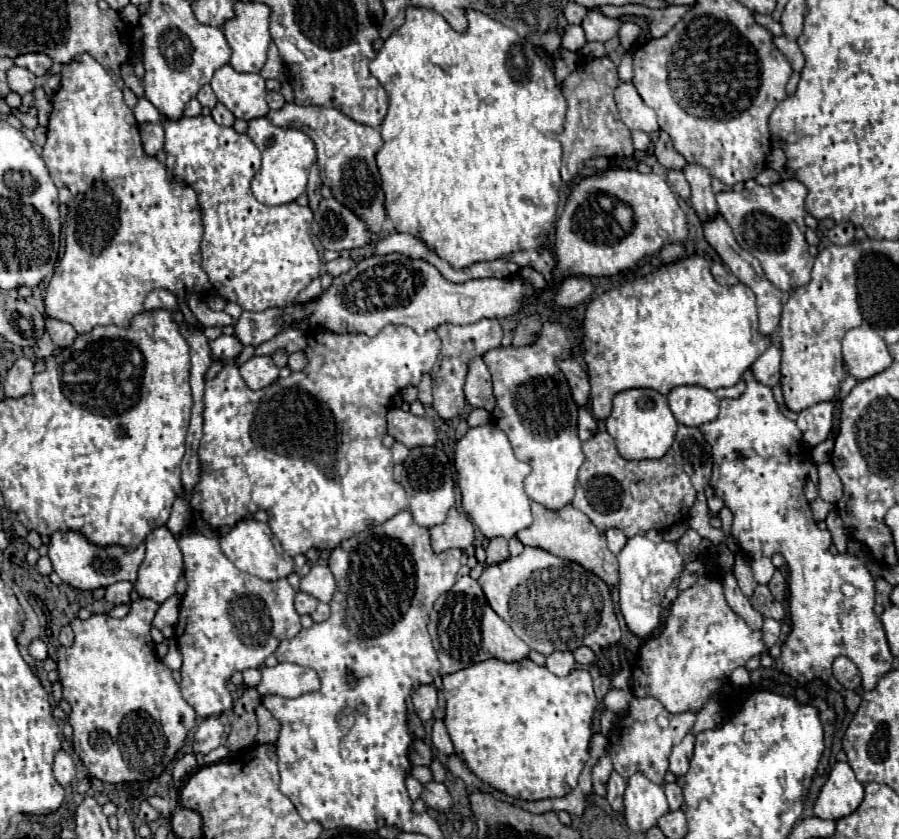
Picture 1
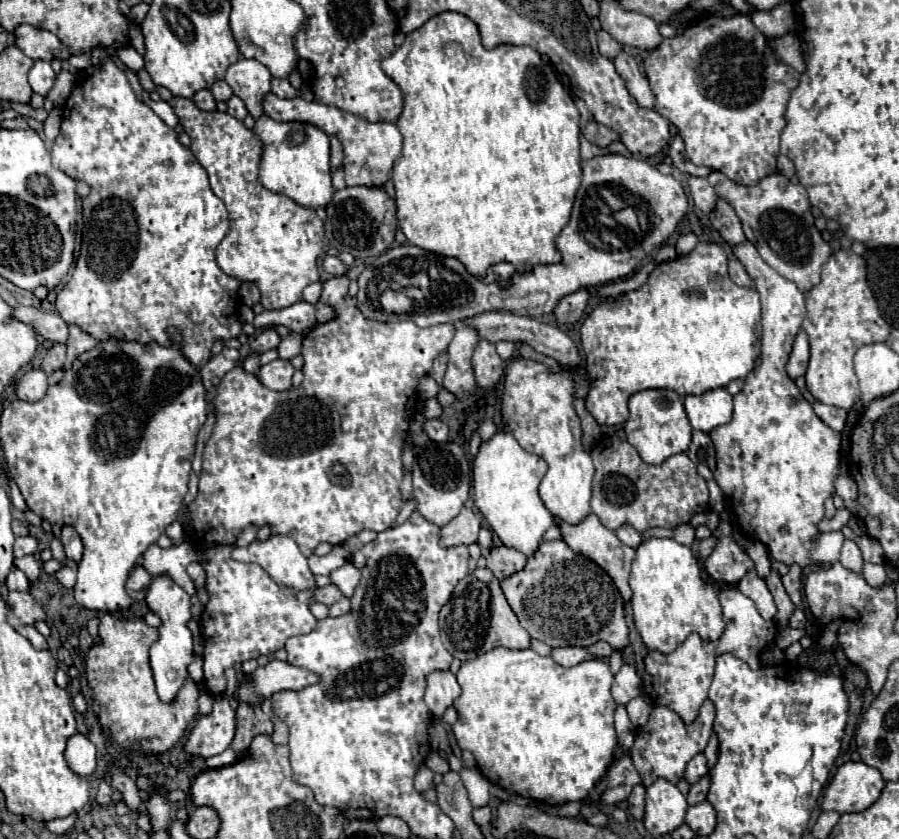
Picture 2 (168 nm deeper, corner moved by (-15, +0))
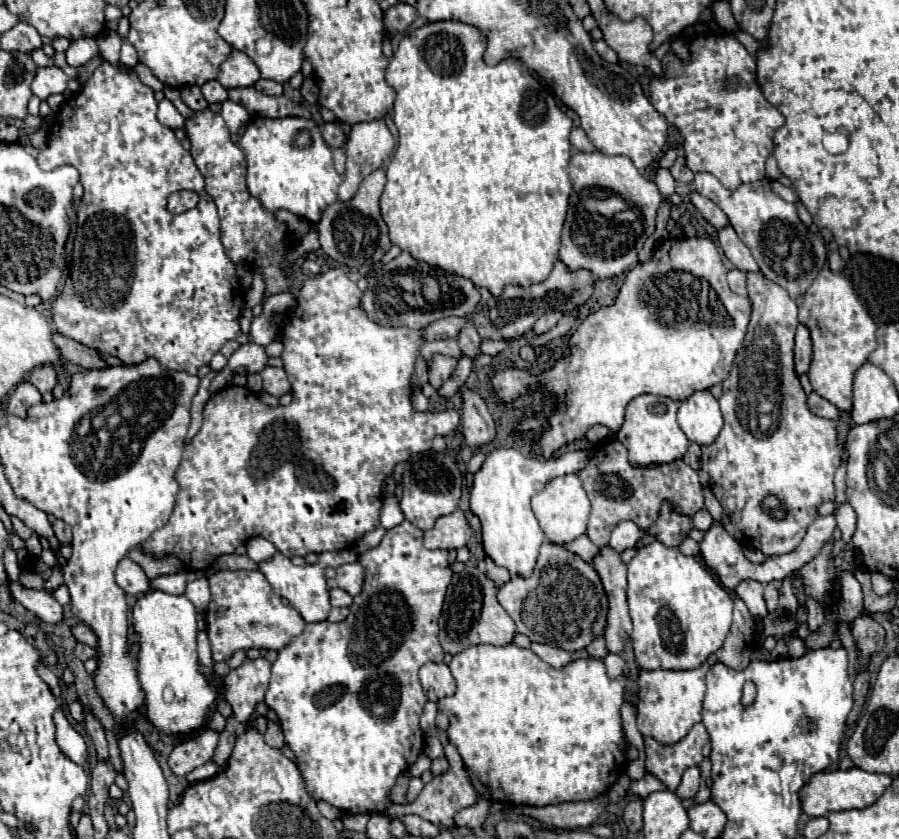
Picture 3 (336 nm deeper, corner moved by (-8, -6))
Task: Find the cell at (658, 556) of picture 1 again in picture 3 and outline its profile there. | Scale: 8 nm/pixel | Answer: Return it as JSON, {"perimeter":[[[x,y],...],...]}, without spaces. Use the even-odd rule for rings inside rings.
{"perimeter":[[[658,541],[640,547],[632,557],[632,561],[628,563],[626,593],[630,605],[630,617],[634,623],[630,639],[640,669],[646,671],[698,669],[712,653],[716,653],[722,647],[730,631],[732,609],[734,609],[732,595],[722,587],[718,577],[704,565],[700,557],[686,557],[676,547],[664,547]]]}

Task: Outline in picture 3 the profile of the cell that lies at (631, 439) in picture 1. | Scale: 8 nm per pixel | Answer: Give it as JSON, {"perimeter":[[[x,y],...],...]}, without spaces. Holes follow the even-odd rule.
{"perimeter":[[[638,395],[628,403],[626,421],[618,429],[616,439],[628,449],[628,461],[632,465],[670,463],[674,459],[680,459],[688,451],[690,441],[676,423],[676,411],[678,411],[676,401],[658,395]]]}

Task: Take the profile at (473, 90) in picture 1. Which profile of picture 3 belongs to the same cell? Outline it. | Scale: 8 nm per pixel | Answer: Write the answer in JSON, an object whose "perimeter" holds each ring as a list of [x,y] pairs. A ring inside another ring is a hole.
{"perimeter":[[[436,21],[426,23],[414,31],[410,31],[398,45],[394,57],[391,57],[386,69],[386,81],[396,91],[394,101],[394,125],[398,129],[398,149],[394,153],[394,159],[390,161],[386,173],[388,183],[382,193],[382,217],[390,229],[390,241],[398,245],[402,251],[408,251],[416,261],[424,261],[432,267],[442,269],[444,273],[454,273],[460,277],[470,279],[476,287],[486,287],[494,297],[498,297],[506,285],[520,285],[528,287],[534,283],[544,281],[554,261],[558,259],[560,249],[560,235],[566,219],[566,209],[569,206],[572,183],[568,177],[568,159],[570,159],[570,129],[572,121],[562,113],[562,109],[556,105],[554,95],[548,91],[548,87],[534,79],[534,75],[528,71],[528,67],[520,59],[504,59],[496,67],[490,67],[484,63],[482,55],[486,49],[486,37],[484,33],[474,27],[460,21]]]}

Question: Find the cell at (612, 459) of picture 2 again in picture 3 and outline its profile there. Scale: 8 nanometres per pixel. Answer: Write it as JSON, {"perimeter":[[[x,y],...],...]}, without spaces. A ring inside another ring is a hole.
{"perimeter":[[[612,439],[596,447],[588,465],[578,473],[578,477],[582,479],[582,485],[592,503],[586,535],[598,547],[608,545],[614,525],[624,519],[636,521],[642,529],[650,527],[656,521],[660,503],[664,499],[676,503],[676,509],[686,515],[694,515],[698,509],[704,507],[702,485],[700,485],[698,473],[690,465],[686,465],[682,459],[676,459],[664,465],[634,467],[628,463],[626,449],[624,445],[620,445],[618,439]]]}

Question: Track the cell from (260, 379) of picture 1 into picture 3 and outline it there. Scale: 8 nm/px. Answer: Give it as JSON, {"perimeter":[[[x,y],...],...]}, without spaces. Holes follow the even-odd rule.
{"perimeter":[[[264,367],[262,373],[262,383],[264,383],[264,391],[274,395],[274,397],[282,397],[284,393],[290,393],[290,381],[284,373],[284,369],[278,367]]]}

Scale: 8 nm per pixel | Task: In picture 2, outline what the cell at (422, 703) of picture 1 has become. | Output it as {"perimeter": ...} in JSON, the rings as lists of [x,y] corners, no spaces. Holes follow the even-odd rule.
{"perimeter":[[[433,671],[427,677],[425,705],[429,707],[435,719],[441,719],[445,709],[451,707],[459,695],[461,695],[461,687],[451,671]]]}

